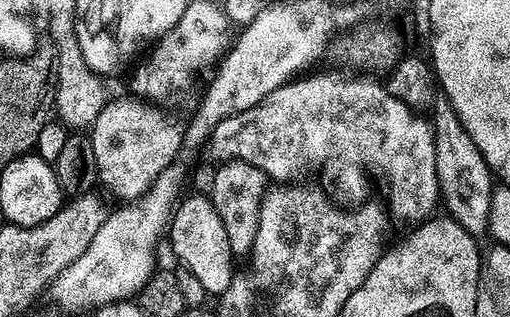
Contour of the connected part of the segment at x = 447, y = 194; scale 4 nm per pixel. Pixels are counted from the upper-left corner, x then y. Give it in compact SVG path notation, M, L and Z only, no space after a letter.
M442 96L436 97L429 121L435 141L435 167L442 209L447 209L444 211L449 217L475 239L486 239L489 234L487 224L493 189L491 169L485 164L481 152L477 152L477 144L469 140L469 132L465 132L450 100Z

